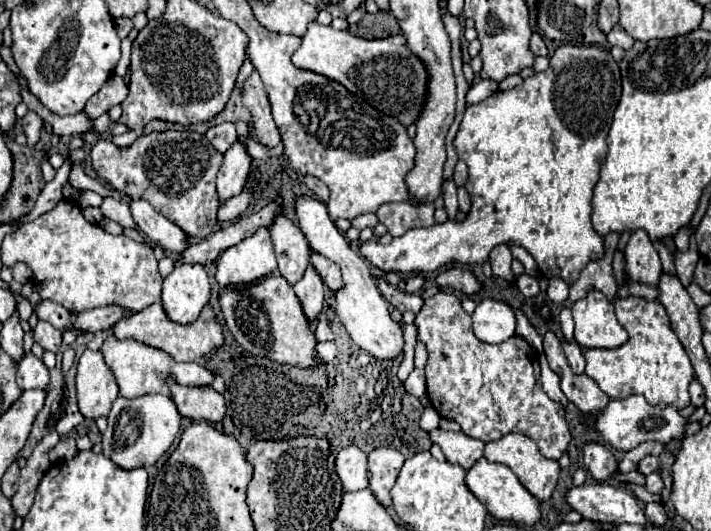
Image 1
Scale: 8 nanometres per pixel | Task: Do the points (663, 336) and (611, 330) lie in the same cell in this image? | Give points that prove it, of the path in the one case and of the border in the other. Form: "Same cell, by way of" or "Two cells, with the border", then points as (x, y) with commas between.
Two cells, with the border (580, 346), (593, 349), (614, 349), (621, 347), (621, 345), (628, 341), (629, 334), (617, 319), (614, 300)

